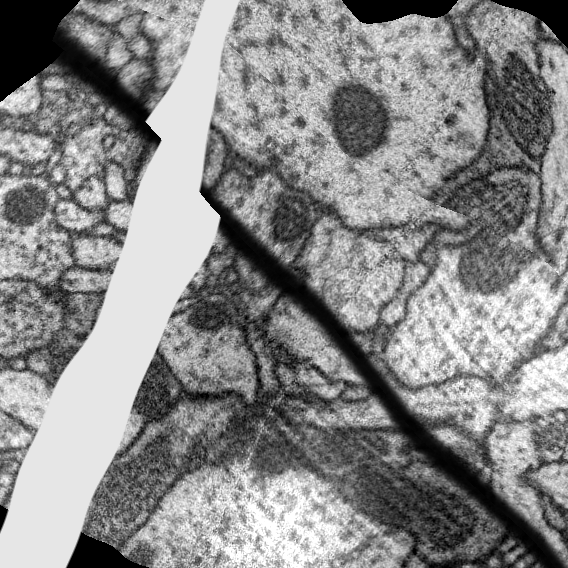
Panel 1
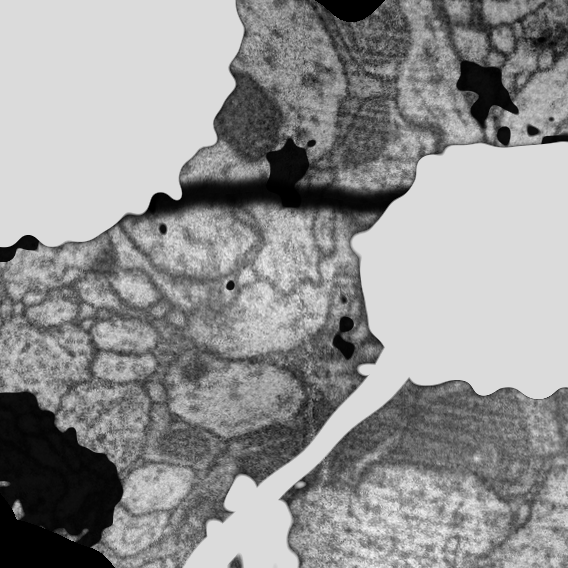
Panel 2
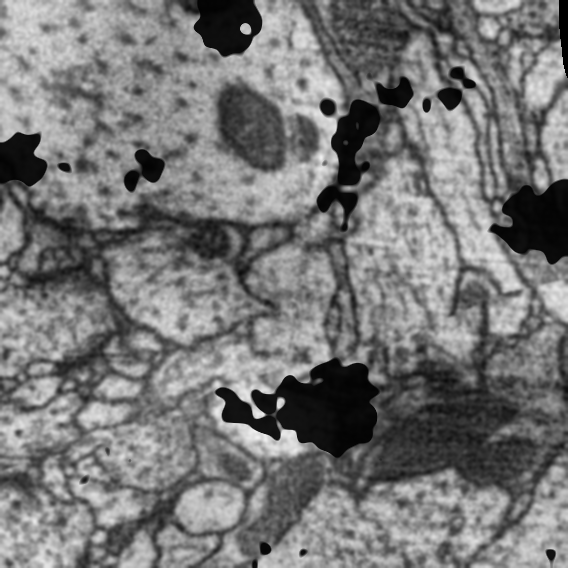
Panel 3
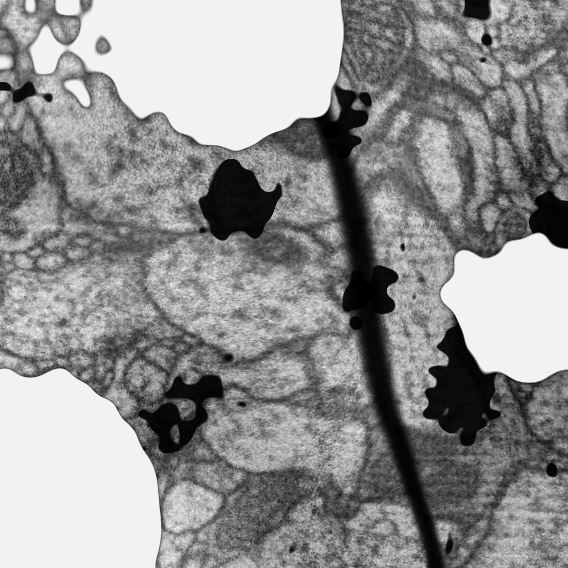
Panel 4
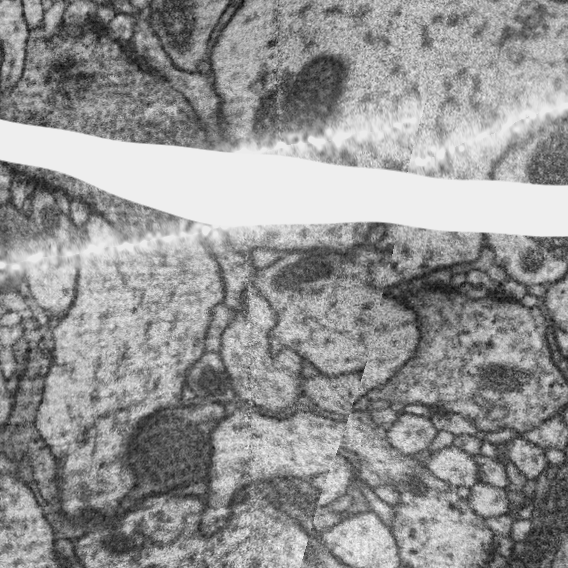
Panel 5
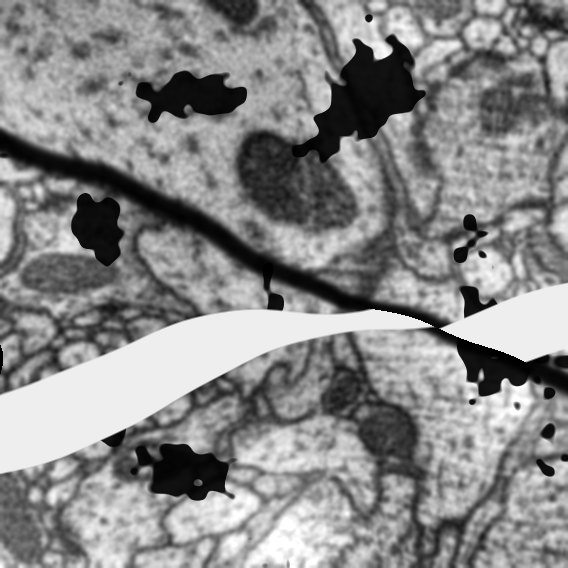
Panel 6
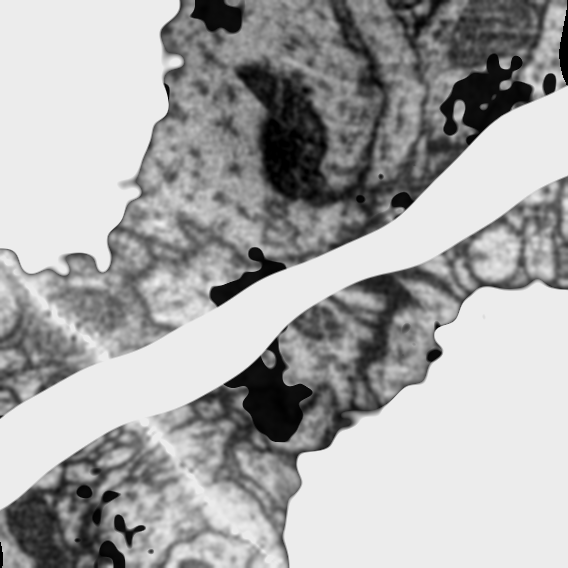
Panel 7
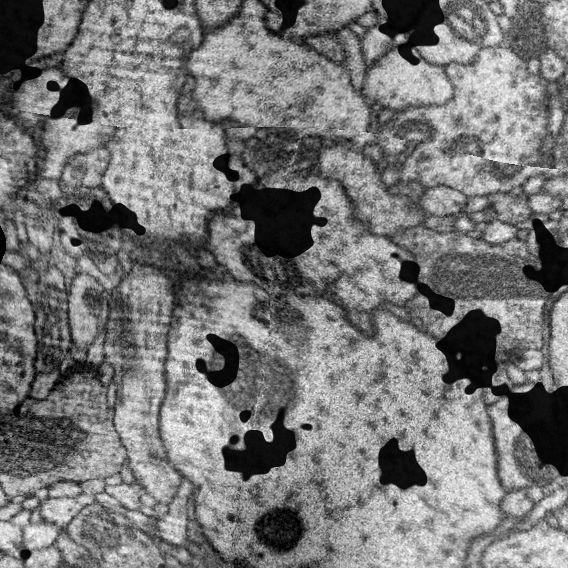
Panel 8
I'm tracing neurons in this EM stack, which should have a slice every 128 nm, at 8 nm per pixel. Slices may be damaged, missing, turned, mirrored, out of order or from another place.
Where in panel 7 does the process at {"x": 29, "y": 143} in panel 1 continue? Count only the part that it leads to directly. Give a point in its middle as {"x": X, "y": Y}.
{"x": 3, "y": 404}

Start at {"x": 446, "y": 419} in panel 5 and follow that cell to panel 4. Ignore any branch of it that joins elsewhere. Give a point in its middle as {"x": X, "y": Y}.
{"x": 82, "y": 361}

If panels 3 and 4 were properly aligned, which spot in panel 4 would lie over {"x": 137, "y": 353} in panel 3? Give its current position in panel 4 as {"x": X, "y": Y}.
{"x": 163, "y": 341}

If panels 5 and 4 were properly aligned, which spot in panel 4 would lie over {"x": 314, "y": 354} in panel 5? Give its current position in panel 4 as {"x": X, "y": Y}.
{"x": 279, "y": 346}

